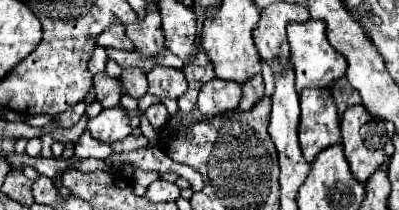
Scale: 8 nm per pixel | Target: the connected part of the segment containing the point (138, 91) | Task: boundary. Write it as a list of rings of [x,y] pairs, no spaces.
[[[125,68],[119,82],[133,98],[141,98],[147,92],[147,78],[141,68]]]

